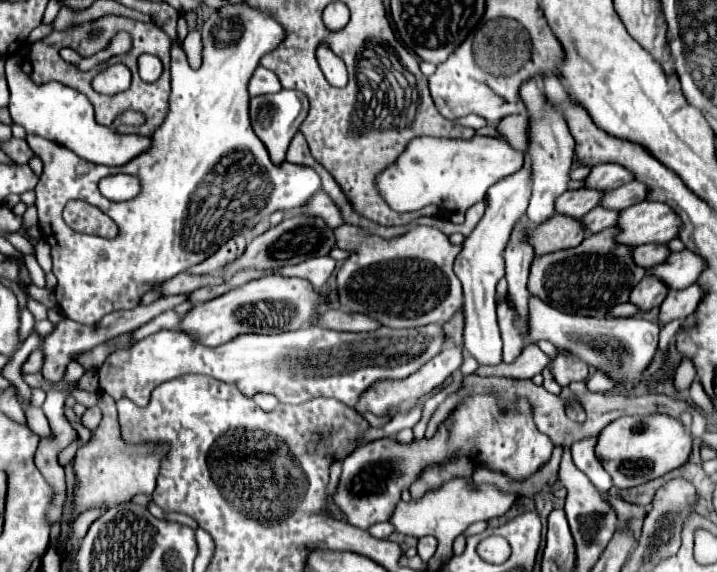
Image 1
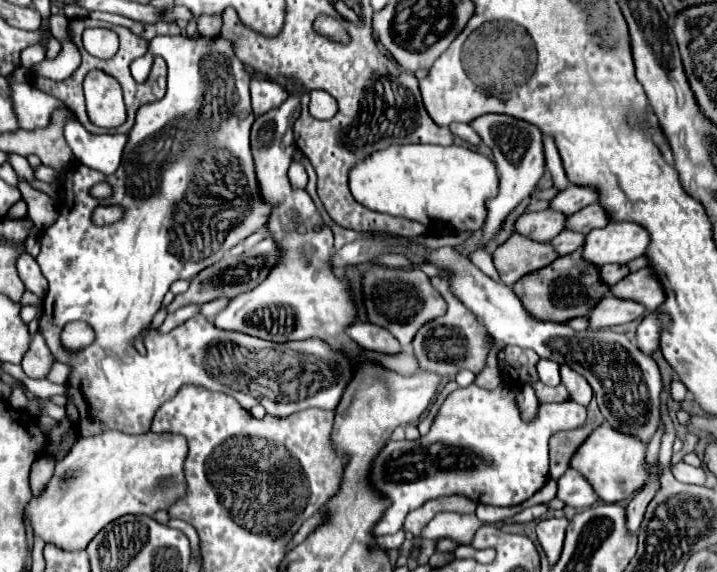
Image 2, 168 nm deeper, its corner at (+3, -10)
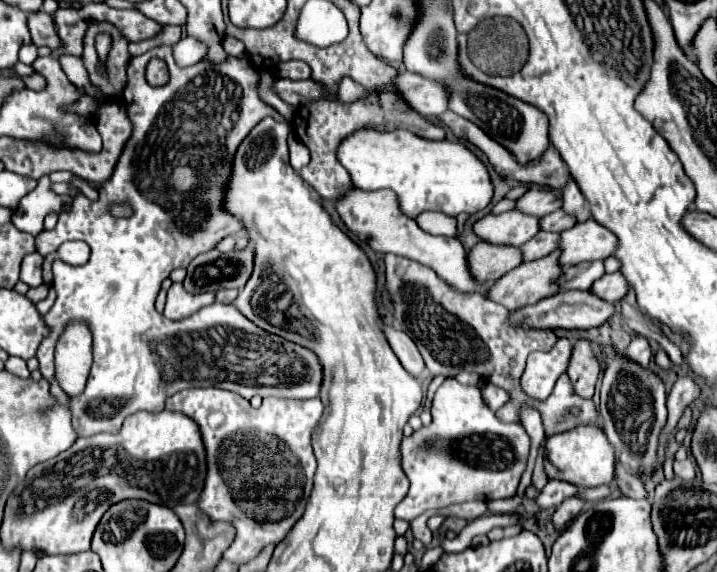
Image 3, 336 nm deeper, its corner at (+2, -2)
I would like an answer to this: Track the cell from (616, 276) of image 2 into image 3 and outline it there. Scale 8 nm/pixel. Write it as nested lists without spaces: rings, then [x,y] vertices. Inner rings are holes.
[[[600,260],[582,262],[566,268],[562,272],[562,288],[560,290],[588,290],[594,280],[604,274],[604,264]]]

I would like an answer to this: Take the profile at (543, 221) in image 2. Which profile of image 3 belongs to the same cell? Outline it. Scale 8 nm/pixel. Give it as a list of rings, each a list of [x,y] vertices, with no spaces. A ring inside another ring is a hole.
[[[516,210],[504,214],[488,214],[474,222],[474,234],[488,244],[510,244],[522,246],[534,234],[538,234],[538,218]]]

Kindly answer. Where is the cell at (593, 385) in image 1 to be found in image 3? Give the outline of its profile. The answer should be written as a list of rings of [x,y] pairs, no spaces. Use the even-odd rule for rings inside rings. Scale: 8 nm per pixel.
[[[456,378],[444,380],[434,394],[434,420],[428,428],[420,428],[410,438],[402,440],[402,468],[410,478],[410,490],[396,508],[396,518],[414,520],[426,510],[446,508],[450,504],[482,500],[490,502],[496,498],[512,498],[520,484],[522,472],[526,470],[530,450],[530,438],[522,424],[504,424],[484,404],[482,394],[476,386],[462,386]]]

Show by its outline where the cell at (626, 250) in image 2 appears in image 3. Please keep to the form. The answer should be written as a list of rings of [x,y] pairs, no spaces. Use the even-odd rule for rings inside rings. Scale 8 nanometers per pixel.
[[[590,218],[562,232],[558,248],[560,248],[558,260],[564,264],[564,268],[568,268],[580,262],[606,260],[616,250],[616,236]]]

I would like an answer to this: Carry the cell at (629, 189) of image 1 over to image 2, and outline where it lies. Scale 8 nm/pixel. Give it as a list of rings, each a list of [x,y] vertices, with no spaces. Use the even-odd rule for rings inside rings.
[[[597,202],[597,204],[589,204],[587,208],[571,214],[567,218],[567,228],[587,234],[587,232],[591,232],[595,228],[605,228],[609,222],[611,222],[609,212]]]

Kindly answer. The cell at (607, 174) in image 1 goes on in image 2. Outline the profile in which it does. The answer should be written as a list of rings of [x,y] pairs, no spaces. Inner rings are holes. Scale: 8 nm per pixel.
[[[569,182],[569,186],[565,190],[561,190],[551,200],[551,208],[565,212],[565,214],[573,214],[573,212],[579,212],[581,208],[597,202],[597,200],[599,200],[599,192],[593,190],[591,186],[575,186]]]

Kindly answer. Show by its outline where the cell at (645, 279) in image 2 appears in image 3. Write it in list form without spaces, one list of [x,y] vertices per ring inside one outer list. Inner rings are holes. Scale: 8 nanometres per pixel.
[[[614,272],[614,274],[606,274],[602,276],[602,280],[596,280],[590,286],[590,292],[594,292],[594,296],[598,296],[600,300],[608,300],[610,304],[616,304],[628,290],[628,282],[622,276],[622,272]]]

